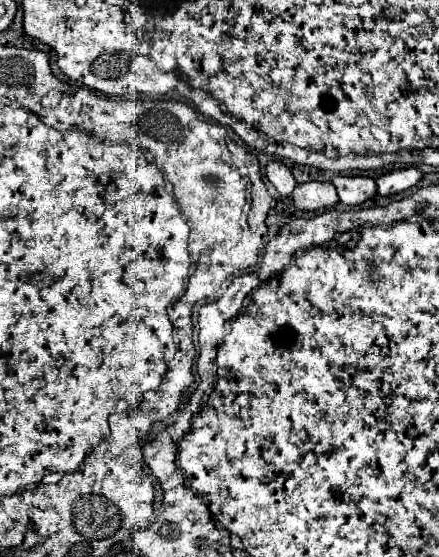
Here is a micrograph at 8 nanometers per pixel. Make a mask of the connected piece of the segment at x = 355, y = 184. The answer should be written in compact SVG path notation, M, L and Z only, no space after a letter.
M334 176L332 184L346 206L358 206L376 196L376 182L370 176Z

